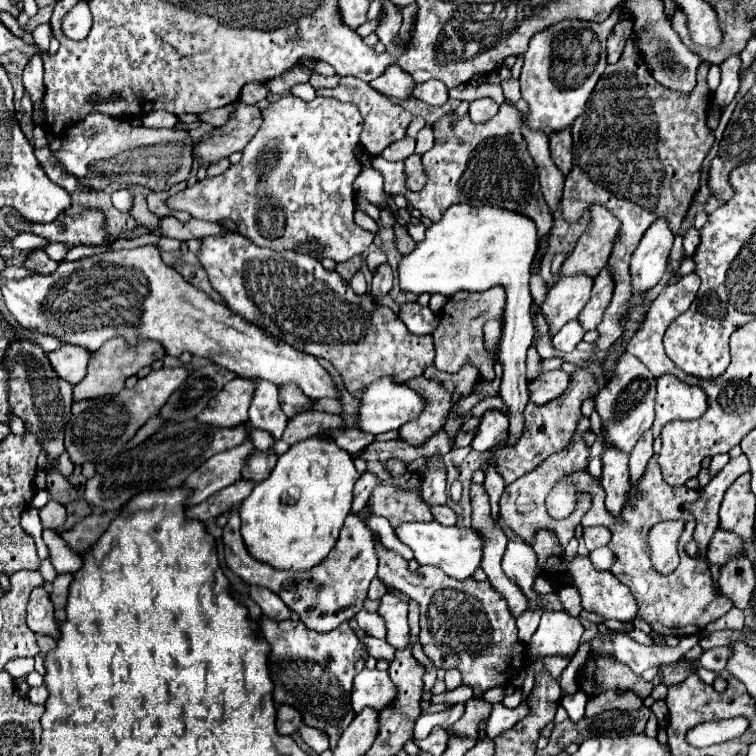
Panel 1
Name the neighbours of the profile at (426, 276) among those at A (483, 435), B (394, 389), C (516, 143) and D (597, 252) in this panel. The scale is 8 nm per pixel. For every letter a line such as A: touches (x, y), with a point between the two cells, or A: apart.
A: touches (509, 425)
B: apart
C: touches (496, 207)
D: apart

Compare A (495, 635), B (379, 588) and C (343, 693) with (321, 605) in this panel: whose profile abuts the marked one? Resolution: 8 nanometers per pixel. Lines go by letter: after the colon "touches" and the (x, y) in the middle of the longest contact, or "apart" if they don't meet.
A: touches (377, 557)
B: touches (369, 585)
C: touches (320, 631)

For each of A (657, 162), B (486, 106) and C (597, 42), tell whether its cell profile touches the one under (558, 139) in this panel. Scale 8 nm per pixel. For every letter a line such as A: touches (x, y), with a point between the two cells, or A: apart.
A: touches (571, 152)
B: apart
C: touches (558, 131)

